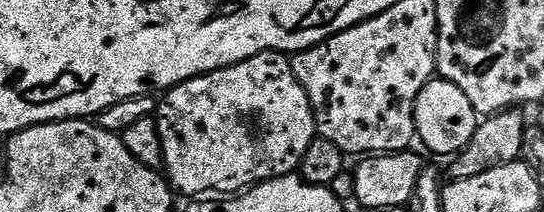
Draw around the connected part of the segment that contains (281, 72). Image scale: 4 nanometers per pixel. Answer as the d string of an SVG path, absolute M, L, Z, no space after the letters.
M278 50L179 82L159 99L154 117L162 140L166 178L177 195L235 196L257 182L295 175L306 148L318 136L310 100L294 76L291 57Z

